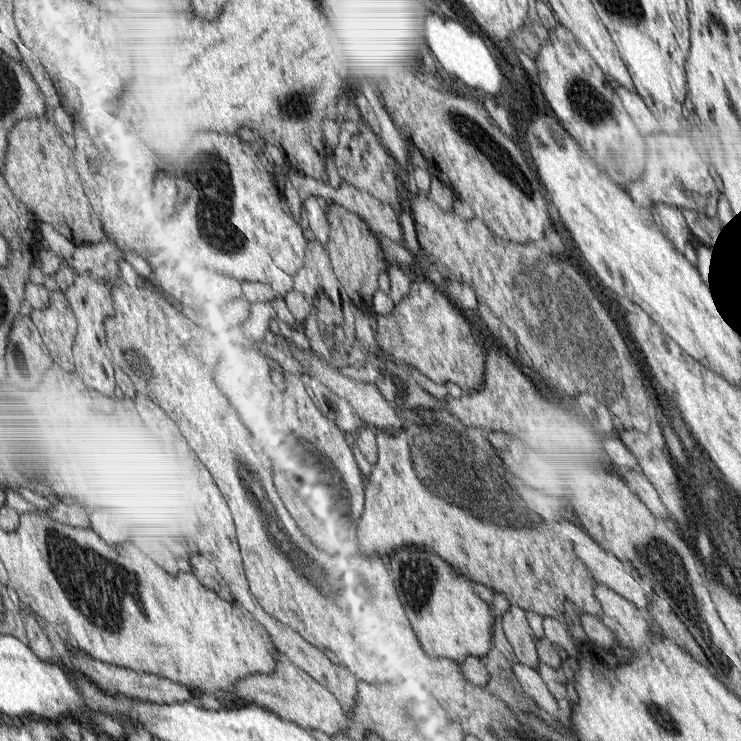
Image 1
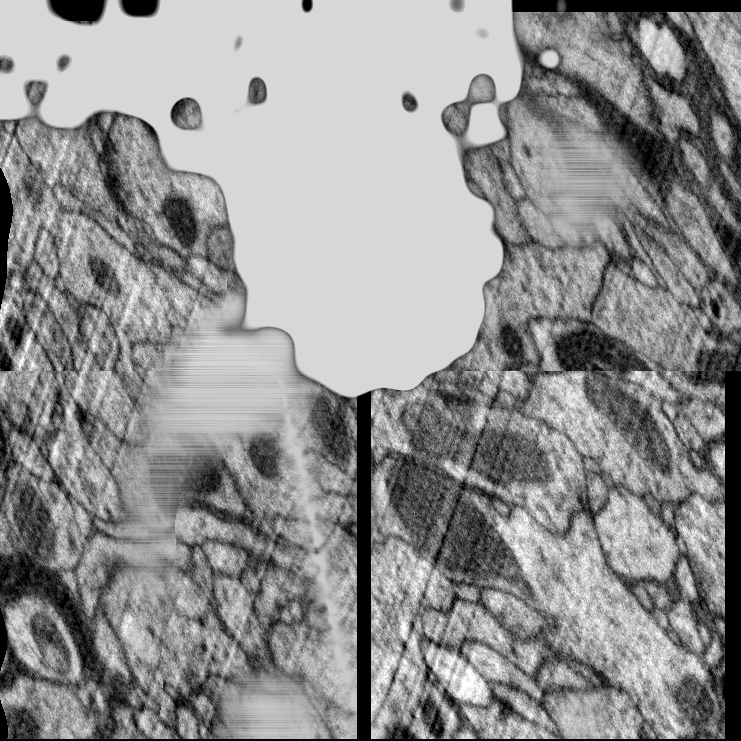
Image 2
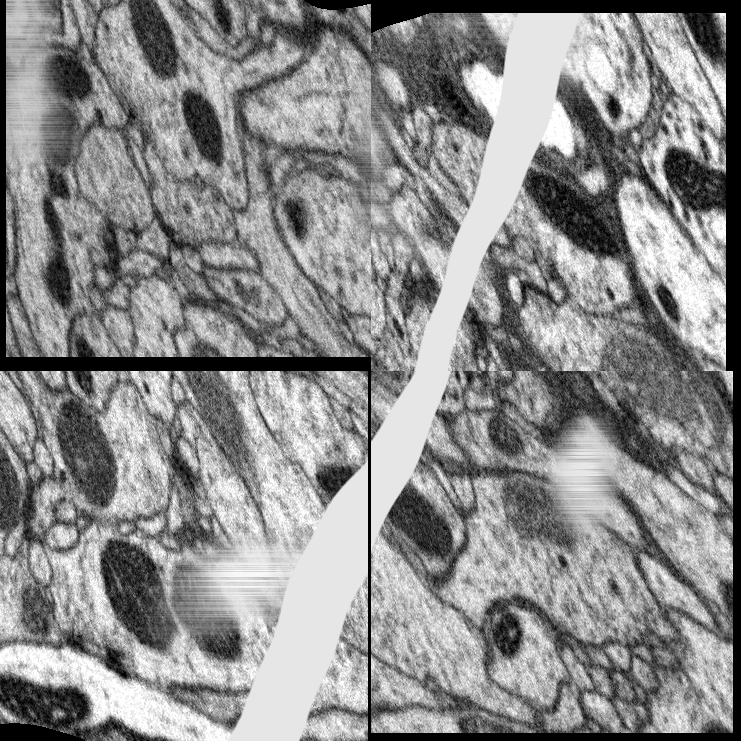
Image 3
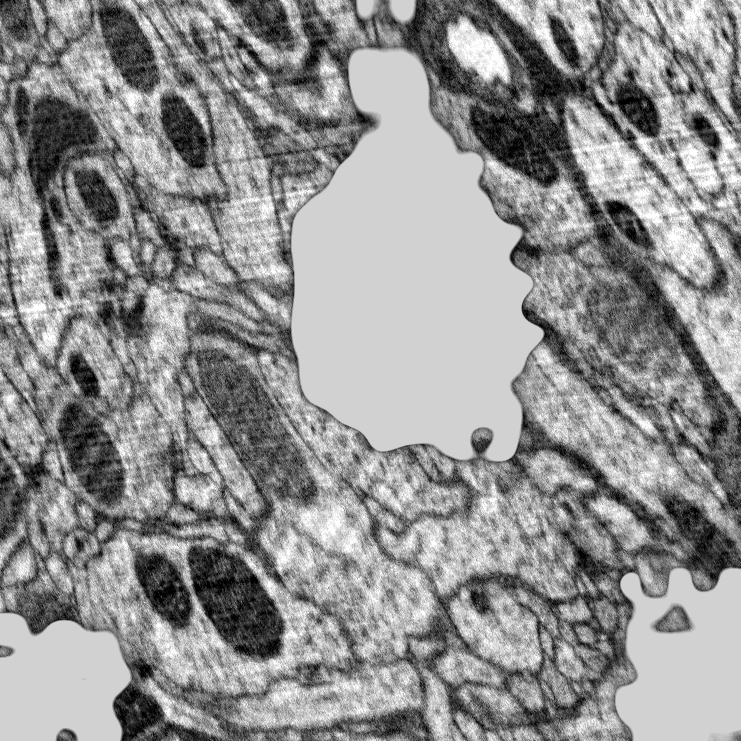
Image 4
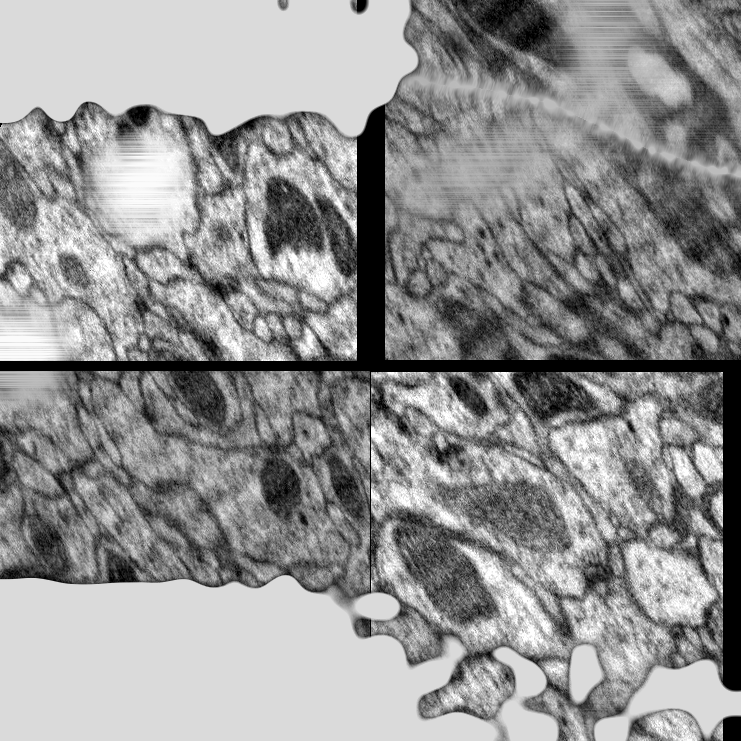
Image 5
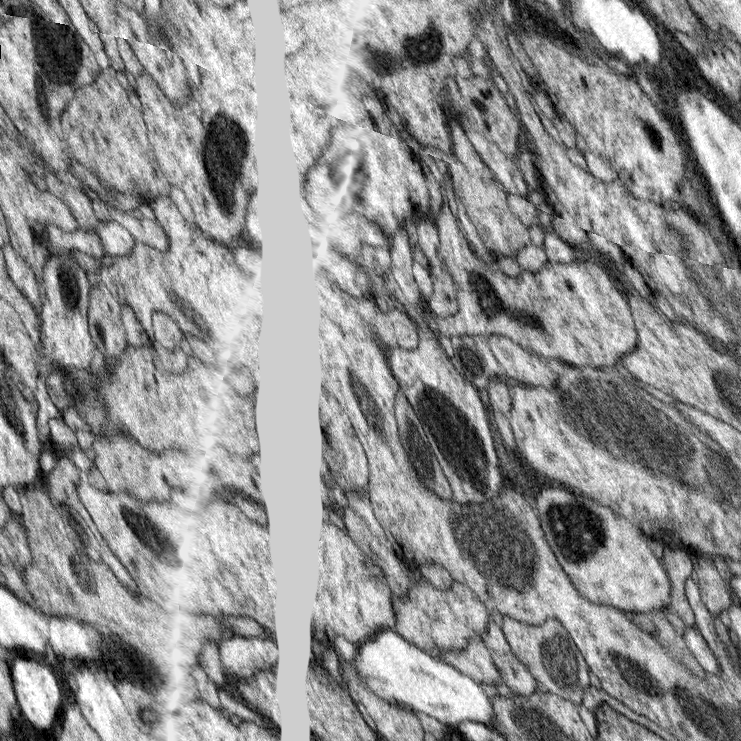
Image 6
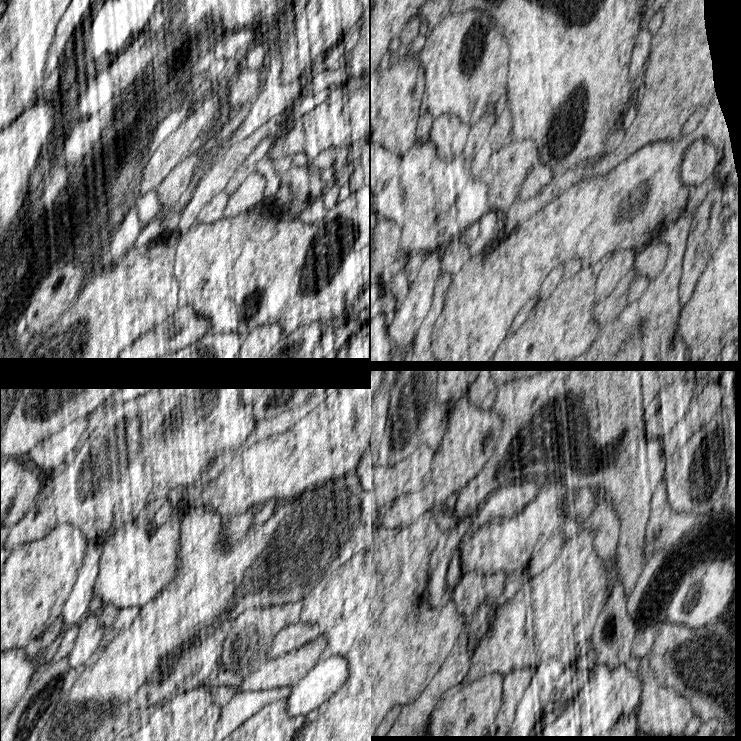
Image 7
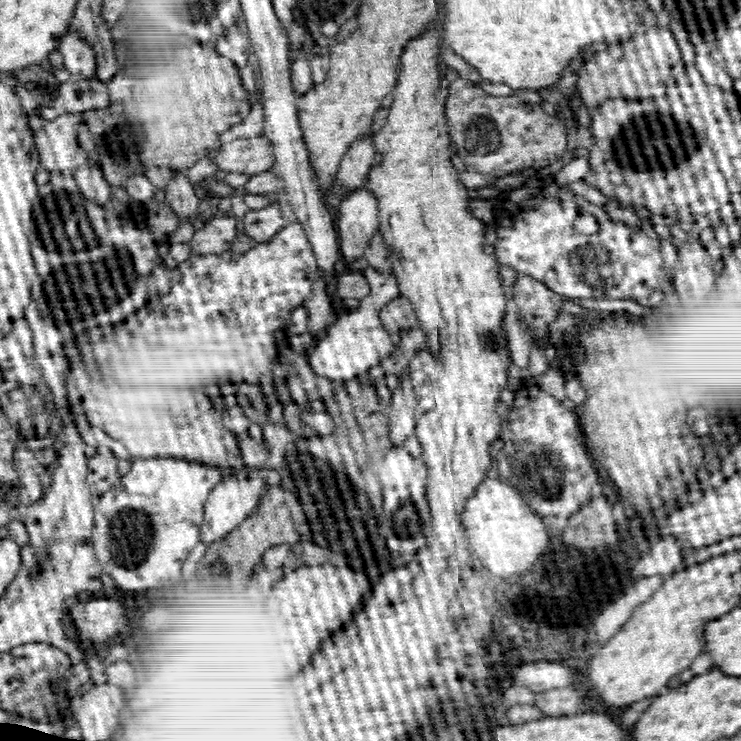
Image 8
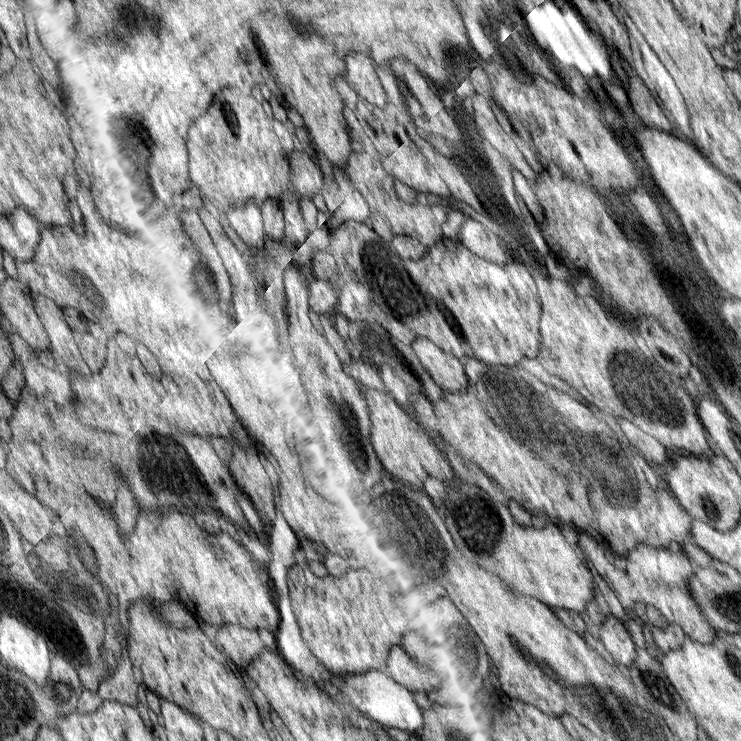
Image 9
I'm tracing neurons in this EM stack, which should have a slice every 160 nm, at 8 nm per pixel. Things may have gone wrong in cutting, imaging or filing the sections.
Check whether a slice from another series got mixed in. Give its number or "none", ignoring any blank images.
8

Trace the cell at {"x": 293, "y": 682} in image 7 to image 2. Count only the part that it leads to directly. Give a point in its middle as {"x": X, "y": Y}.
{"x": 487, "y": 662}

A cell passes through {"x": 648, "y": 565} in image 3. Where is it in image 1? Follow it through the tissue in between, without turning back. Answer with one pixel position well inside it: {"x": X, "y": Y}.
{"x": 606, "y": 571}

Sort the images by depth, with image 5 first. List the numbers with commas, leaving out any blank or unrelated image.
5, 2, 7, 9, 6, 1, 3, 4

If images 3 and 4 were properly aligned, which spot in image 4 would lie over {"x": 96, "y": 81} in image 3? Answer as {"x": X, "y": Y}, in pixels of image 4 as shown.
{"x": 62, "y": 86}

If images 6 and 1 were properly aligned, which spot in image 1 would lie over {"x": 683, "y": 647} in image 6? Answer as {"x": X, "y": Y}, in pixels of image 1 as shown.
{"x": 536, "y": 694}

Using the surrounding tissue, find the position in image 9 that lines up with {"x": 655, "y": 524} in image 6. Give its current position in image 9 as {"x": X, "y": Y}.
{"x": 544, "y": 520}

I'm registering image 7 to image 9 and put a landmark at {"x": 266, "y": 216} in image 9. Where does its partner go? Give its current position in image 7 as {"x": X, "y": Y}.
{"x": 416, "y": 166}

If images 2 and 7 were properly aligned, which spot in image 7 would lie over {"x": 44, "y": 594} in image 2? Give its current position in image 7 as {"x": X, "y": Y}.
{"x": 708, "y": 532}

